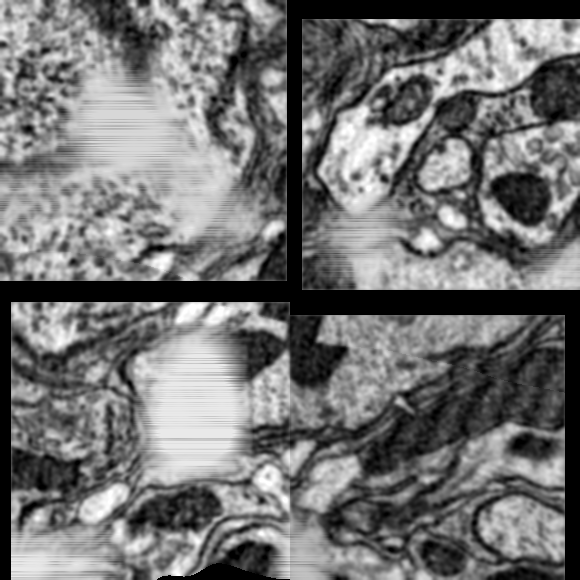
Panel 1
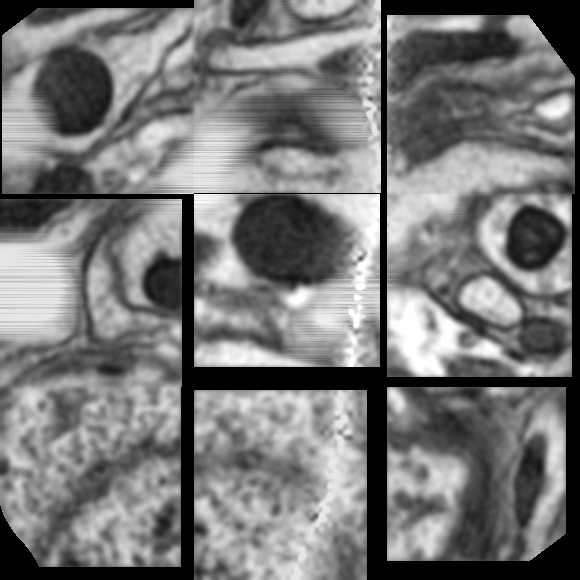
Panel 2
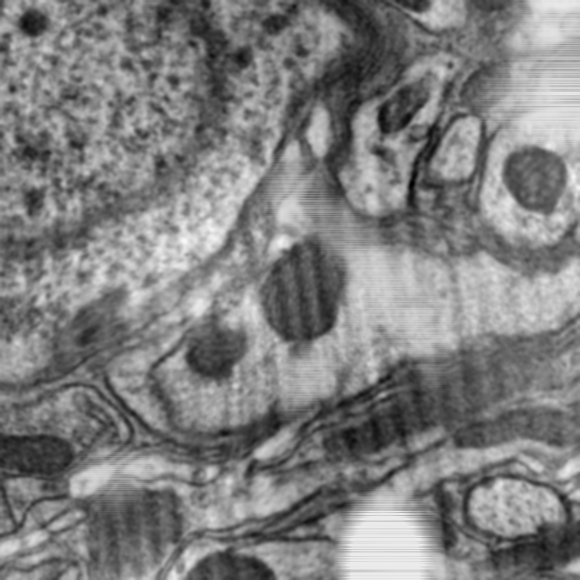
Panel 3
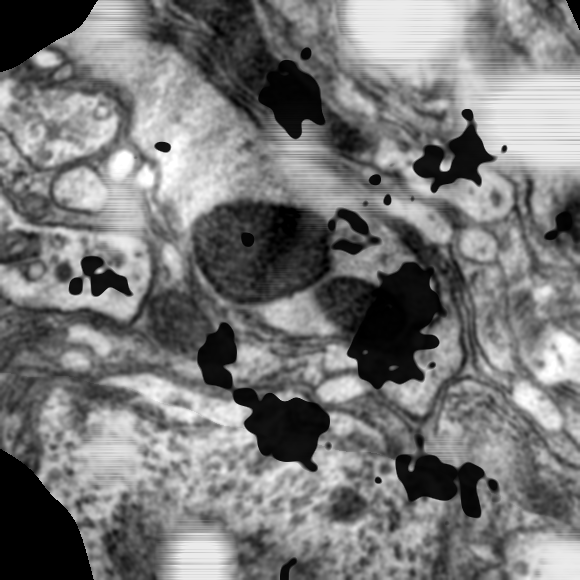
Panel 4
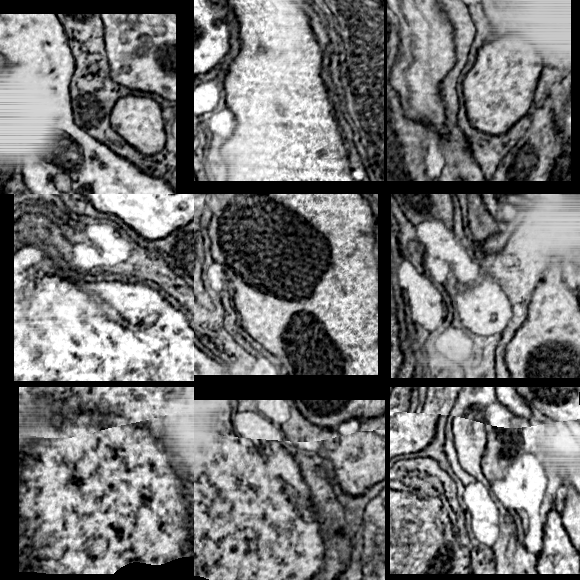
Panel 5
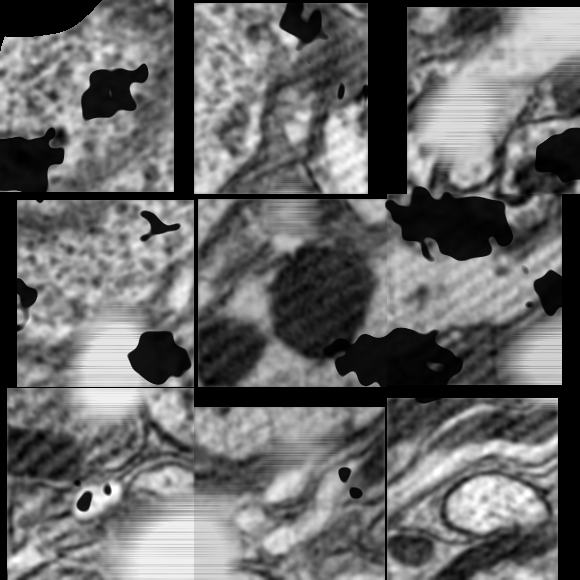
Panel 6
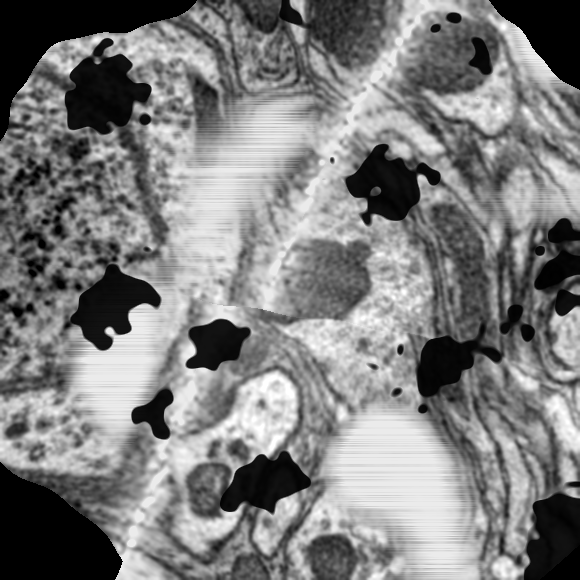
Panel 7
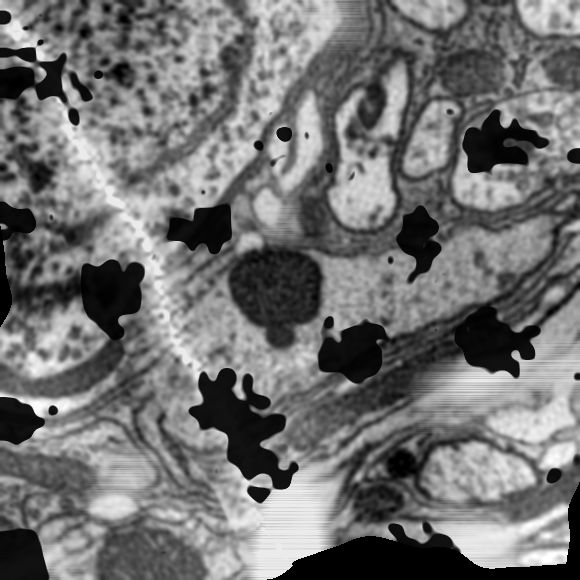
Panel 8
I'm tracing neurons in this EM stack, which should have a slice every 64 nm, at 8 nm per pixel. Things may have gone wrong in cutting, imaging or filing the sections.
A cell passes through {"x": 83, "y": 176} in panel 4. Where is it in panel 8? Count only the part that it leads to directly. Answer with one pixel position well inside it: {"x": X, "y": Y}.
{"x": 429, "y": 147}

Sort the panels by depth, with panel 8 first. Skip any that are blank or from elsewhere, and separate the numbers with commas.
8, 7, 3, 2, 6, 1, 5, 4

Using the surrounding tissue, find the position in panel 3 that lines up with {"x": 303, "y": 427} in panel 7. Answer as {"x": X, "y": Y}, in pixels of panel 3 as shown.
{"x": 418, "y": 212}

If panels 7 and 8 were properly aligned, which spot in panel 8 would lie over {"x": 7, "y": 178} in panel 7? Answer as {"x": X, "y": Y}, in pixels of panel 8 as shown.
{"x": 7, "y": 103}

